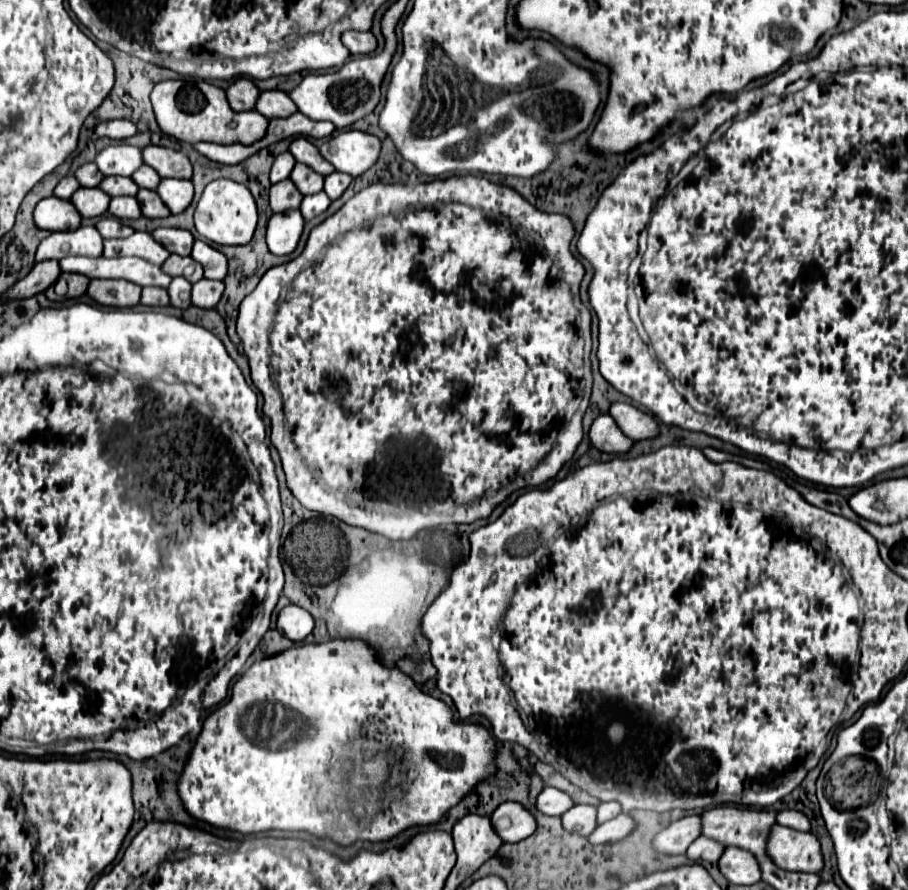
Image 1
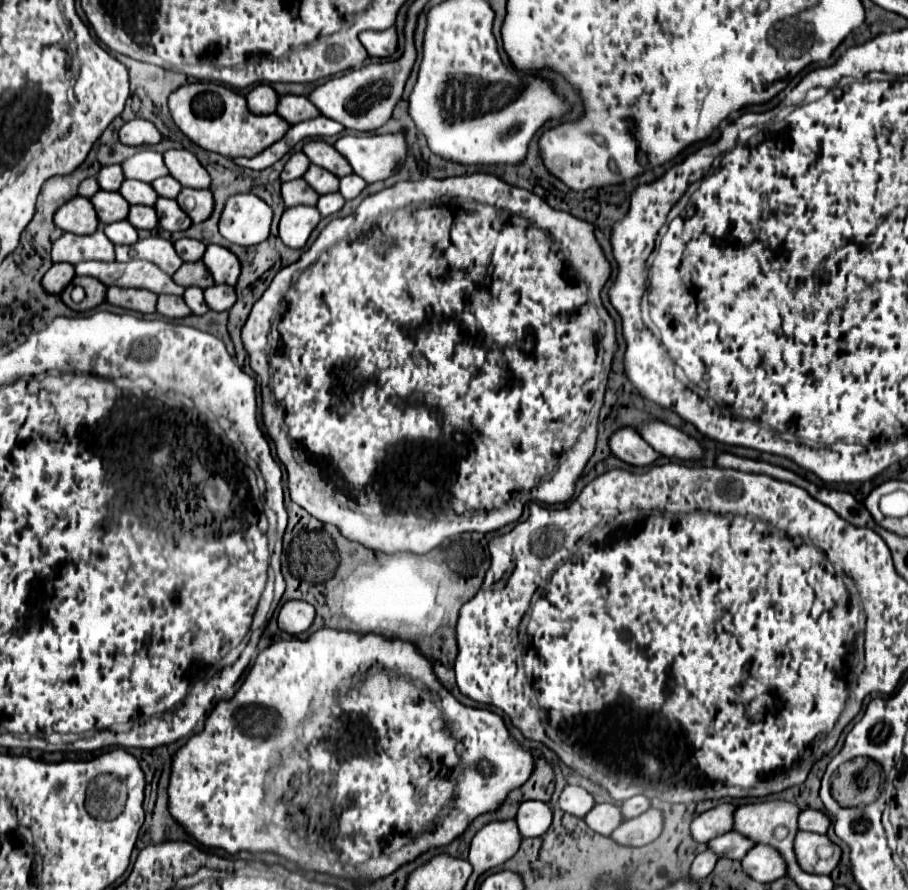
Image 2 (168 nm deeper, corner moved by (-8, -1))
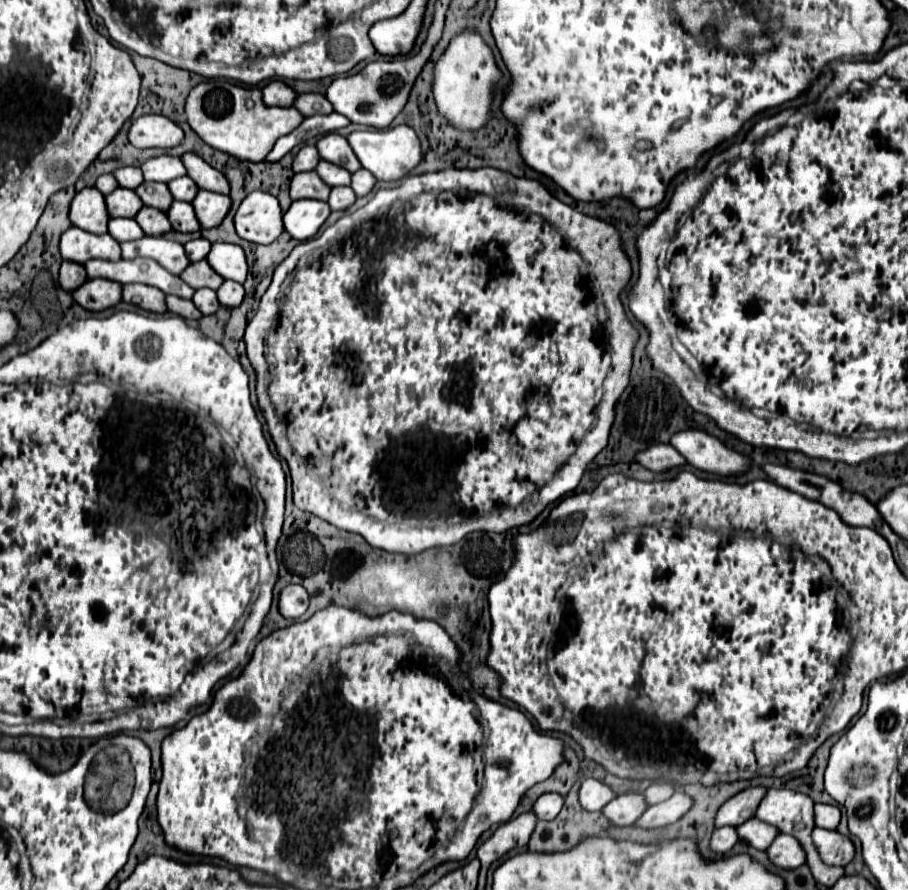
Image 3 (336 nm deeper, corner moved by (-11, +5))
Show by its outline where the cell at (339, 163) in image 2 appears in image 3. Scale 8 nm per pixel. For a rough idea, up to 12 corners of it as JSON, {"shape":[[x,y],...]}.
{"shape":[[326,134],[316,142],[320,156],[350,172],[362,168],[348,140]]}

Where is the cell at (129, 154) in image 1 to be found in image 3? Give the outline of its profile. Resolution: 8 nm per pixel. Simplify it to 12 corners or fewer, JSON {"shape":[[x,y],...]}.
{"shape":[[168,154],[144,162],[144,180],[168,184],[186,176],[180,158]]}

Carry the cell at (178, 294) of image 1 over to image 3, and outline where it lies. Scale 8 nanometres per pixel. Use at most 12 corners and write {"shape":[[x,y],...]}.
{"shape":[[196,290],[192,302],[202,314],[214,314],[220,308],[216,292]]}

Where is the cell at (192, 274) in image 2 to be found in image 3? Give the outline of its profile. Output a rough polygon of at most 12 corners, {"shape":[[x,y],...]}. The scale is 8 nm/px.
{"shape":[[206,260],[180,274],[188,286],[218,290],[224,282]]}

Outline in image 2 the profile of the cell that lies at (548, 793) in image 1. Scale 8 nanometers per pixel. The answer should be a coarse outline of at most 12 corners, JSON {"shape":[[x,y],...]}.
{"shape":[[565,786],[559,808],[583,818],[595,800],[579,786]]}

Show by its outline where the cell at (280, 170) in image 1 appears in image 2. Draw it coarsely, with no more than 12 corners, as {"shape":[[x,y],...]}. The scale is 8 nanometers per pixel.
{"shape":[[295,152],[281,172],[281,182],[301,178],[309,158]]}

